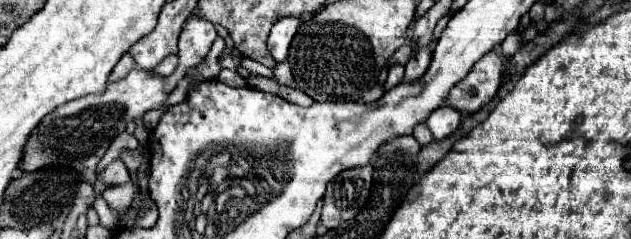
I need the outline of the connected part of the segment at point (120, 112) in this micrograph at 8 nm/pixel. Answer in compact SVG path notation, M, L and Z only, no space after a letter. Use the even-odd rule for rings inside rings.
M133 68L123 80L119 82L113 82L113 84L107 84L107 90L99 96L99 94L91 94L91 96L83 96L83 98L77 98L73 102L67 102L63 106L59 106L59 110L47 114L43 118L43 122L33 130L33 134L29 136L29 142L25 146L25 152L23 152L23 160L21 160L21 166L25 172L33 172L33 170L39 170L43 166L49 166L49 164L69 164L73 166L75 170L81 170L83 174L83 180L85 182L95 182L95 168L99 164L99 160L103 158L107 146L111 144L111 140L125 132L125 126L127 122L135 120L135 118L141 118L147 110L155 110L155 108L161 108L167 104L167 88L165 88L165 76L161 74L155 74L155 72L149 72L149 70L141 70L141 68Z

